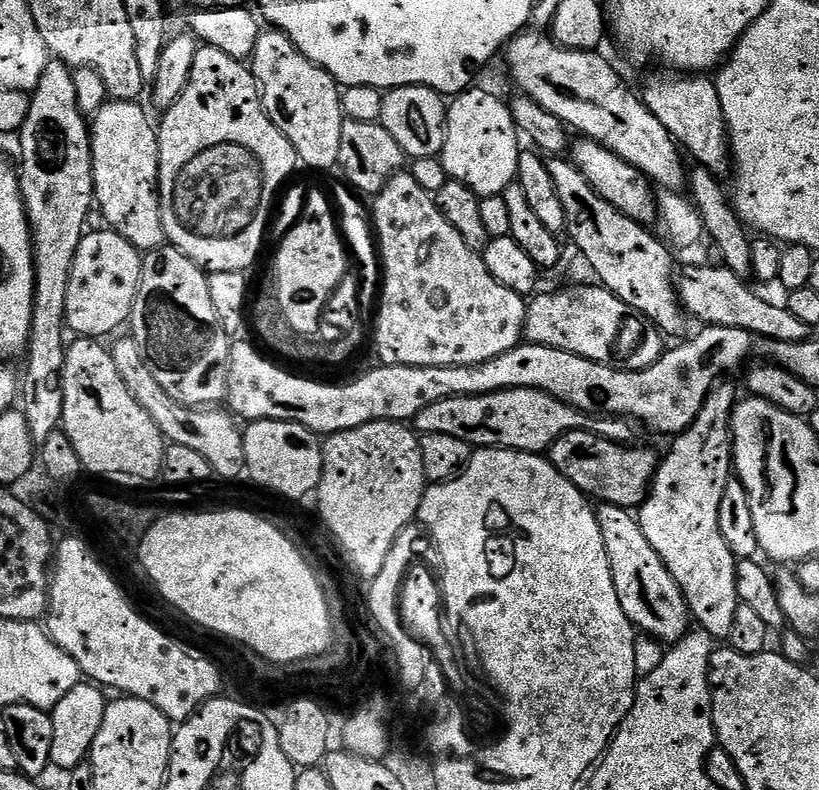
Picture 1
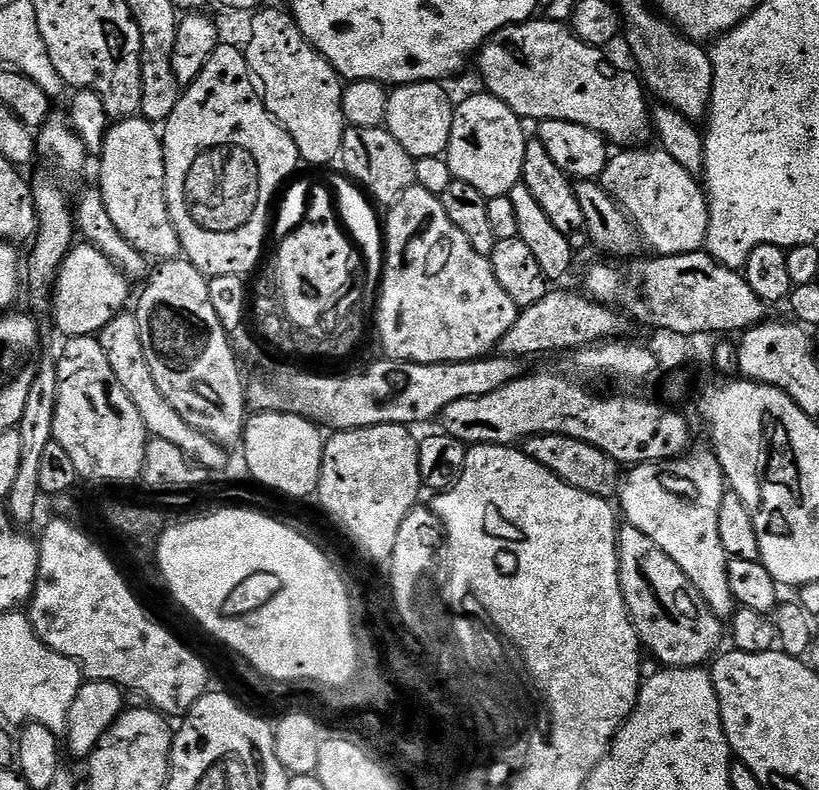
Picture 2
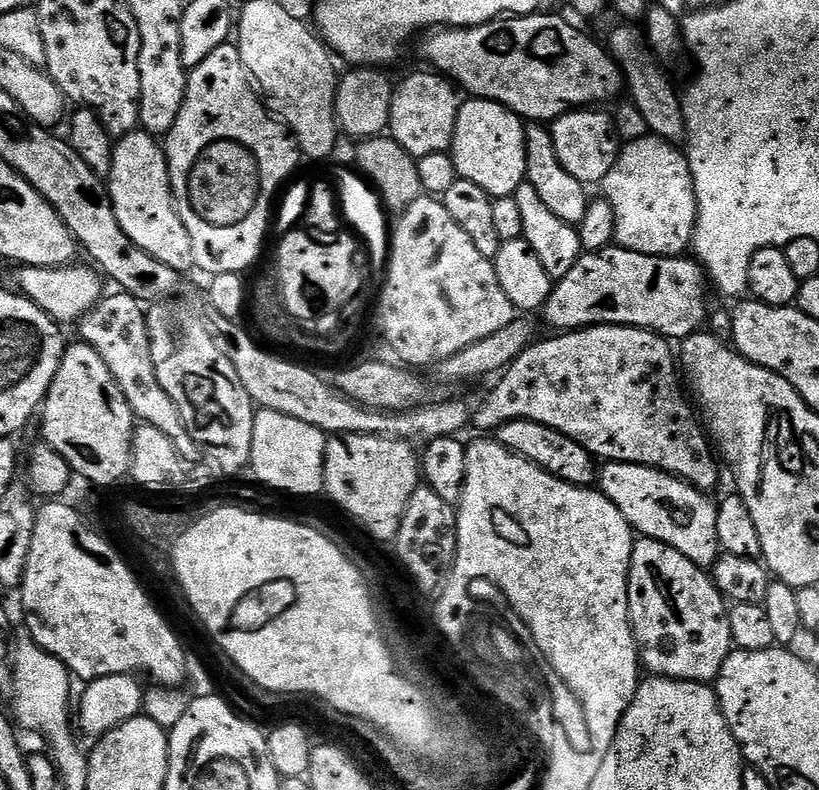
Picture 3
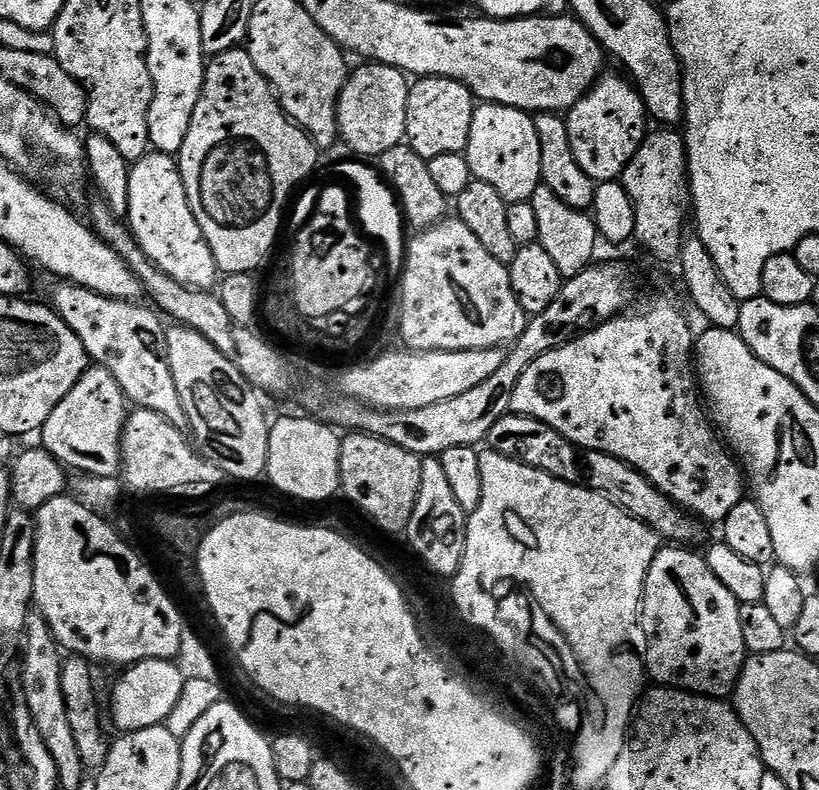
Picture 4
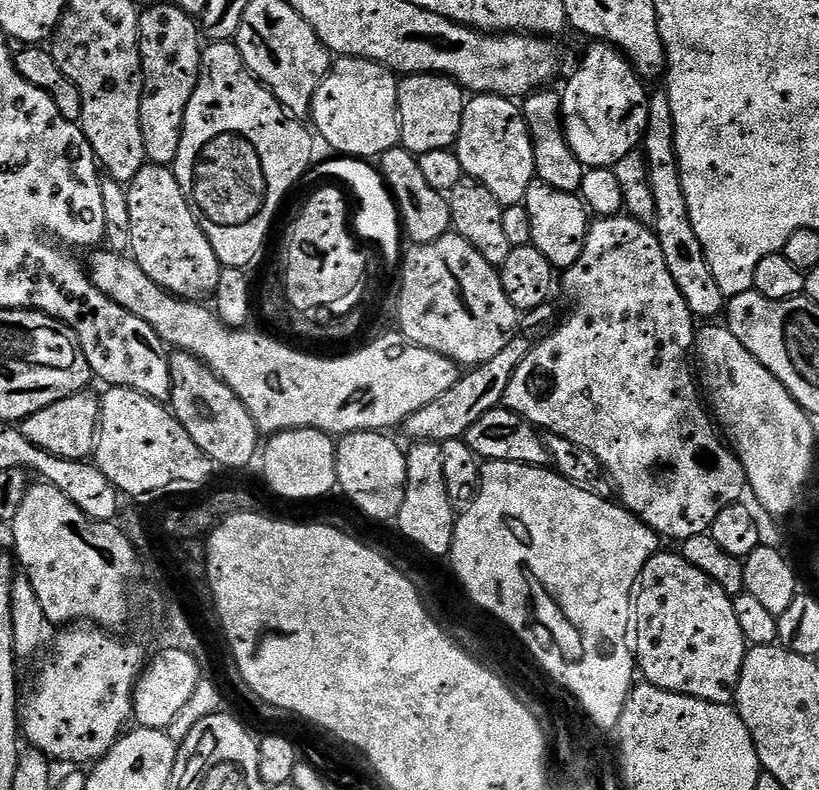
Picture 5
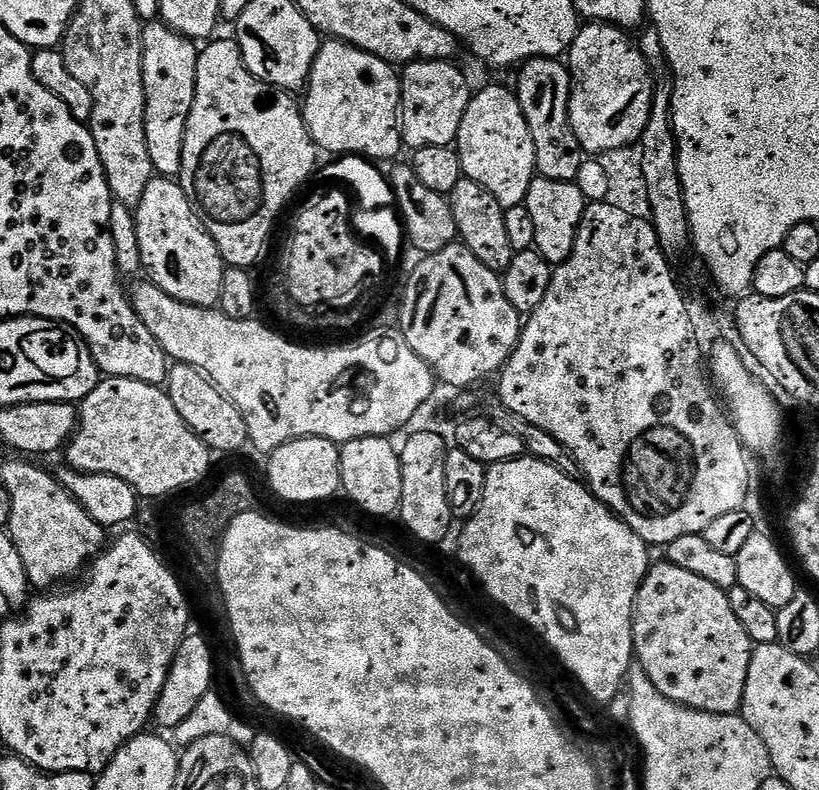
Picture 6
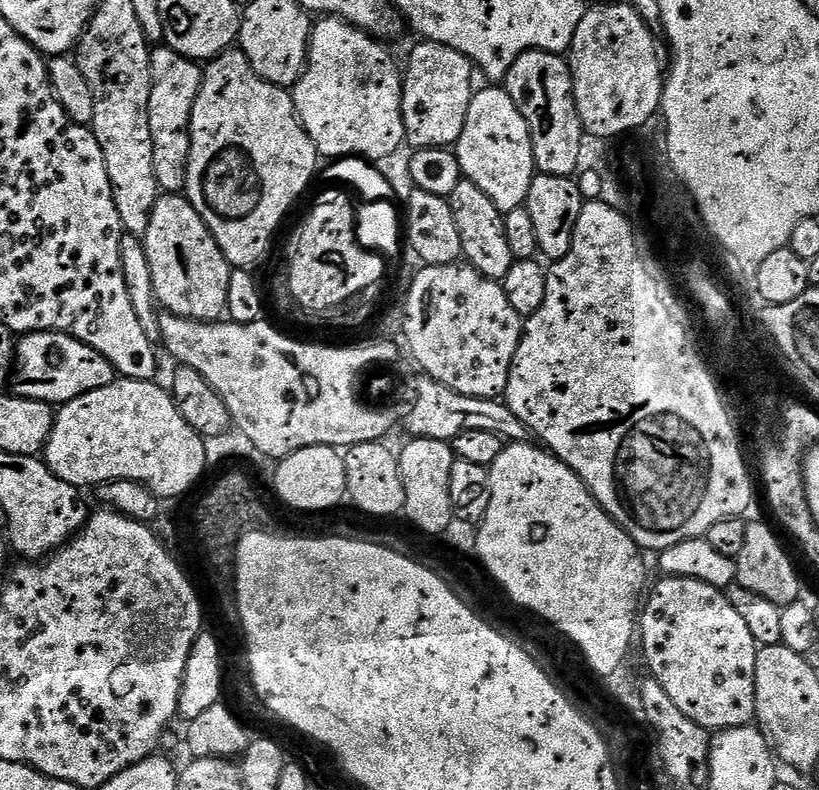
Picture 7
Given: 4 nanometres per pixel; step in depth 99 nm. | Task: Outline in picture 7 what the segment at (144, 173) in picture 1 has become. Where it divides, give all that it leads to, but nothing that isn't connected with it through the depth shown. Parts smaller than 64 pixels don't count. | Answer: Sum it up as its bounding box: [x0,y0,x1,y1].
[142,195,234,322]

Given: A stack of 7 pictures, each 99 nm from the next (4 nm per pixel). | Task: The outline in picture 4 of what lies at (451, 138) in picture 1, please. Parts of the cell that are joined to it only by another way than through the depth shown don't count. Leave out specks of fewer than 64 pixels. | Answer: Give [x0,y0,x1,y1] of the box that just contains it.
[462,103,541,205]

